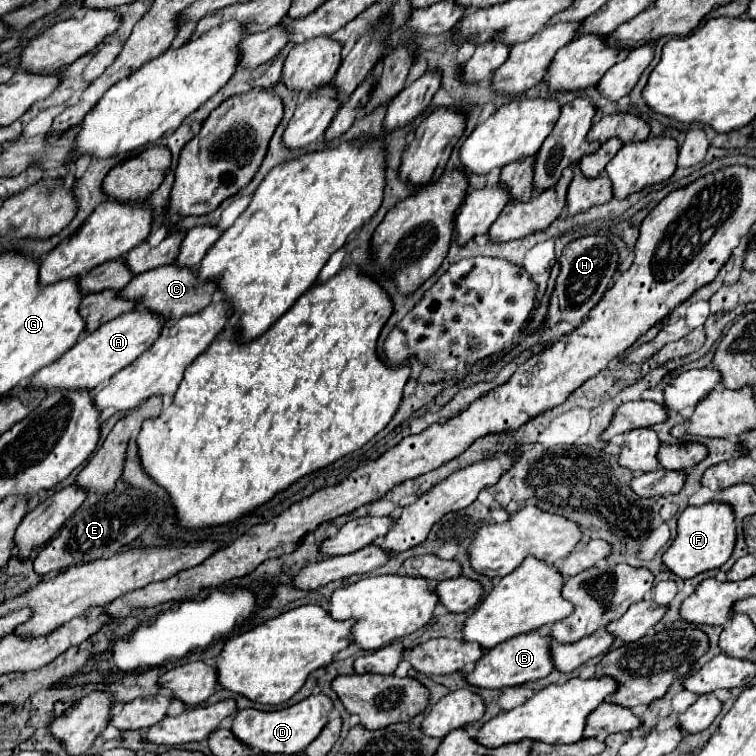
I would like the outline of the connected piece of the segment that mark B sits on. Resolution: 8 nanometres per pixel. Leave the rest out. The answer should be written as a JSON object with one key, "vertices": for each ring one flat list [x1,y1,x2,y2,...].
{"vertices":[[538,629,532,633,522,633,520,637,512,637,496,645,494,649,488,649,484,657,476,663,474,671,468,673,466,679,468,683,482,687,482,689,504,689,510,685,520,685,520,683,542,679,550,675,550,671,554,669,550,645,552,645,552,635,540,635]]}

